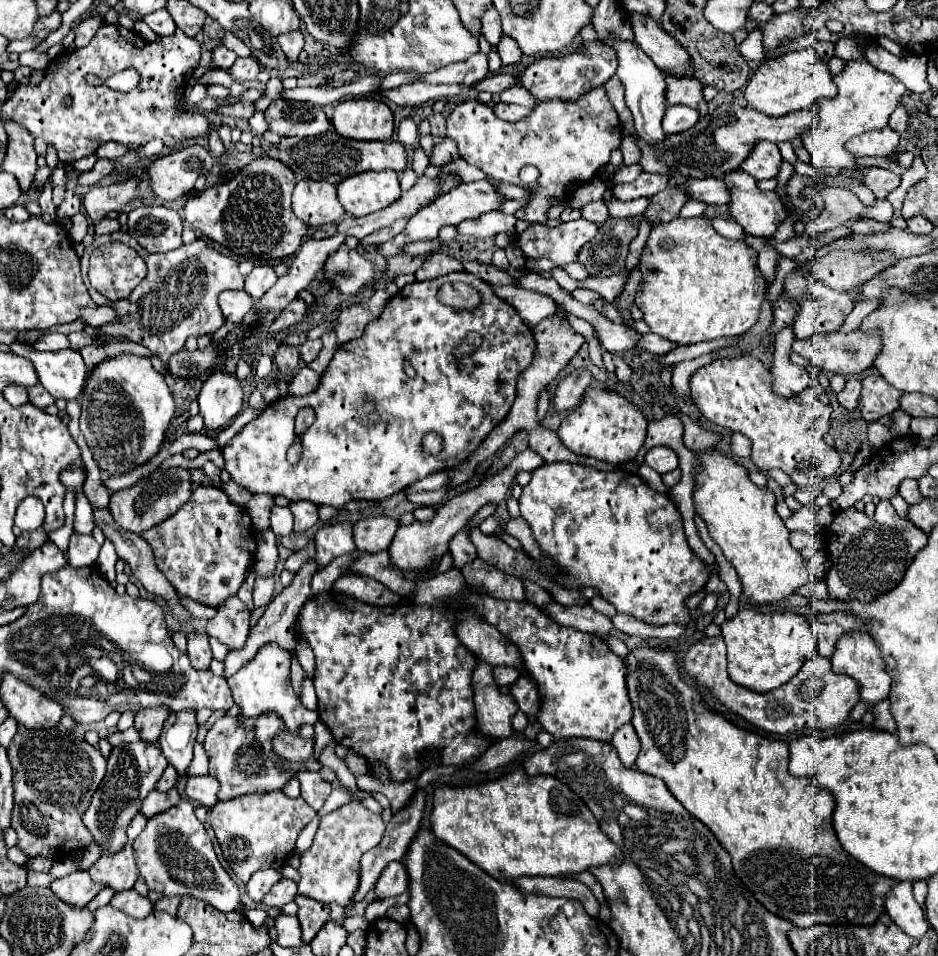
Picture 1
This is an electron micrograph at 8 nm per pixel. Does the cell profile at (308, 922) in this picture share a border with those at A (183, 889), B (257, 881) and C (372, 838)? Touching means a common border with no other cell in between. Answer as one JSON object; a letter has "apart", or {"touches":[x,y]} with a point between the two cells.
{"A":"apart","B":"apart","C":{"touches":[313,898]}}

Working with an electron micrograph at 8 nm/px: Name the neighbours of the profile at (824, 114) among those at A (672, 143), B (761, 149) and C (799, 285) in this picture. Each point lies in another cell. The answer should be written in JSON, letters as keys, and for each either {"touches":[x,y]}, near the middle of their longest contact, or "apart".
{"A":{"touches":[813,122]},"B":"apart","C":"apart"}

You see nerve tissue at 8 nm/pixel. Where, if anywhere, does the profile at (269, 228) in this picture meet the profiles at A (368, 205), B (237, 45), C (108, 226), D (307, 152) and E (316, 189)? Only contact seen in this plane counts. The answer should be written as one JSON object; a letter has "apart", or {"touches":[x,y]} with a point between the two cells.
{"A":"apart","B":"apart","C":"apart","D":{"touches":[286,165]},"E":{"touches":[293,210]}}

